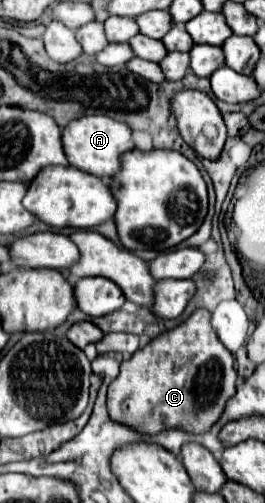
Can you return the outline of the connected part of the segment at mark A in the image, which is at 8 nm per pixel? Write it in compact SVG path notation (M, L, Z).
M81 116L69 122L61 132L61 142L71 166L99 178L111 178L113 174L117 174L117 170L121 168L119 156L127 150L133 150L131 128L109 116Z

